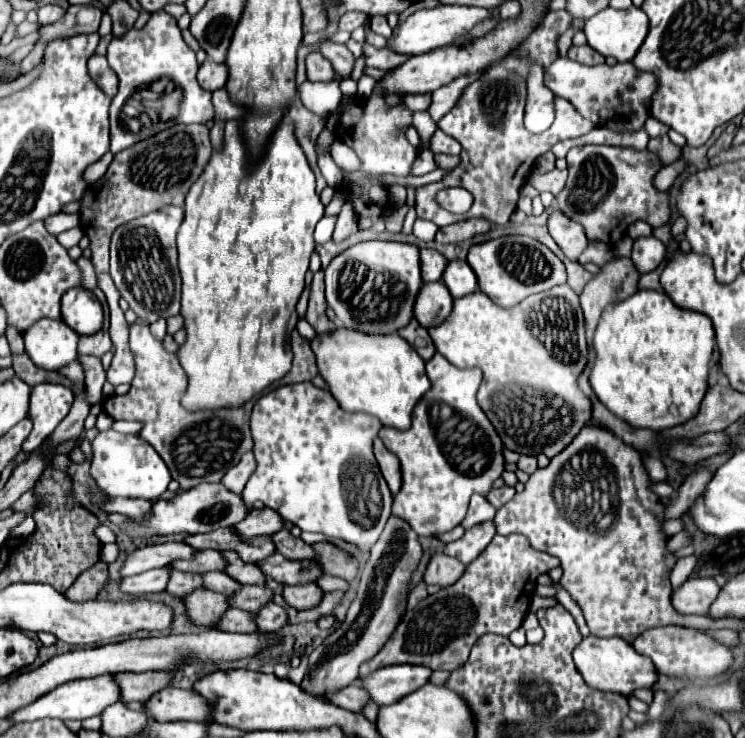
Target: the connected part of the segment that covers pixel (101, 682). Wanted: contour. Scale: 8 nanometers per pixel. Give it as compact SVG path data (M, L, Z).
M95 676L95 678L85 678L85 680L75 680L75 682L65 682L57 686L55 690L47 692L39 700L31 702L29 706L17 710L11 718L15 722L27 722L27 720L39 720L39 718L59 718L59 720L85 720L91 716L99 716L103 708L119 702L119 686L111 676Z

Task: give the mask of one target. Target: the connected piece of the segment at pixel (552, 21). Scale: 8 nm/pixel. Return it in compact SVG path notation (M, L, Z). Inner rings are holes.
M555 10L545 16L545 20L535 28L535 32L527 38L527 44L515 50L515 56L511 60L503 60L499 68L489 68L475 80L475 84L469 84L463 94L459 96L455 108L443 116L443 120L437 122L437 126L453 136L461 144L461 162L457 168L447 172L443 180L435 184L427 184L417 188L417 202L415 210L419 218L431 220L437 226L447 226L455 224L461 220L469 220L473 216L481 216L491 220L491 224L507 224L511 214L517 208L519 200L519 190L527 182L533 162L545 154L553 144L559 140L569 140L587 134L593 124L585 120L583 116L577 114L577 110L567 104L567 100L555 96L555 124L543 134L531 134L523 126L523 114L525 114L525 98L527 98L527 56L531 60L539 62L543 68L557 60L559 50L557 50L557 40L559 36L571 26L573 16L567 10ZM451 186L461 186L473 194L473 206L469 212L463 216L455 216L447 210L443 210L437 200L431 200L437 196L439 190L451 188Z

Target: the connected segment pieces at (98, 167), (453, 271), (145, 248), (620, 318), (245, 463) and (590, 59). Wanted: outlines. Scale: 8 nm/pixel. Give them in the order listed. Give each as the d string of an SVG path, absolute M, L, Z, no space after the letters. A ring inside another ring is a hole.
M107 152L97 163L94 163L86 168L83 173L83 178L88 185L94 184L104 176L109 164L112 162L114 156L111 152Z
M451 260L447 272L443 272L443 282L453 298L461 298L477 290L477 278L465 260Z
M165 206L147 216L135 218L117 228L111 236L111 276L129 302L129 308L137 318L153 324L159 318L171 318L179 314L181 298L181 276L177 270L177 248L175 234L183 222L183 210L177 206Z
M639 290L625 302L609 306L597 326L593 338L597 360L591 368L591 388L599 402L631 424L633 428L649 428L661 432L679 424L685 424L699 412L699 404L709 388L707 378L711 370L711 358L715 348L713 324L705 314L677 308L667 294L655 290Z
M247 452L247 454L241 458L241 462L239 462L237 466L233 466L233 468L223 476L221 482L225 484L227 490L231 490L231 492L235 492L235 494L241 494L243 488L245 488L245 484L247 484L247 480L249 480L251 474L255 472L255 468L257 468L257 464L255 464L253 452Z
M587 44L585 46L571 46L569 52L567 52L567 56L571 60L575 60L575 62L581 62L581 64L603 64L605 62L603 54L599 54L597 50L593 50Z

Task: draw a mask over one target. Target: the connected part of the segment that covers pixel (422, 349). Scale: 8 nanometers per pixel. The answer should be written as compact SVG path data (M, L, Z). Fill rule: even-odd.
M411 318L411 324L407 324L407 328L399 330L399 336L405 338L425 362L431 360L431 356L435 354L435 346L433 346L427 330L415 318Z

